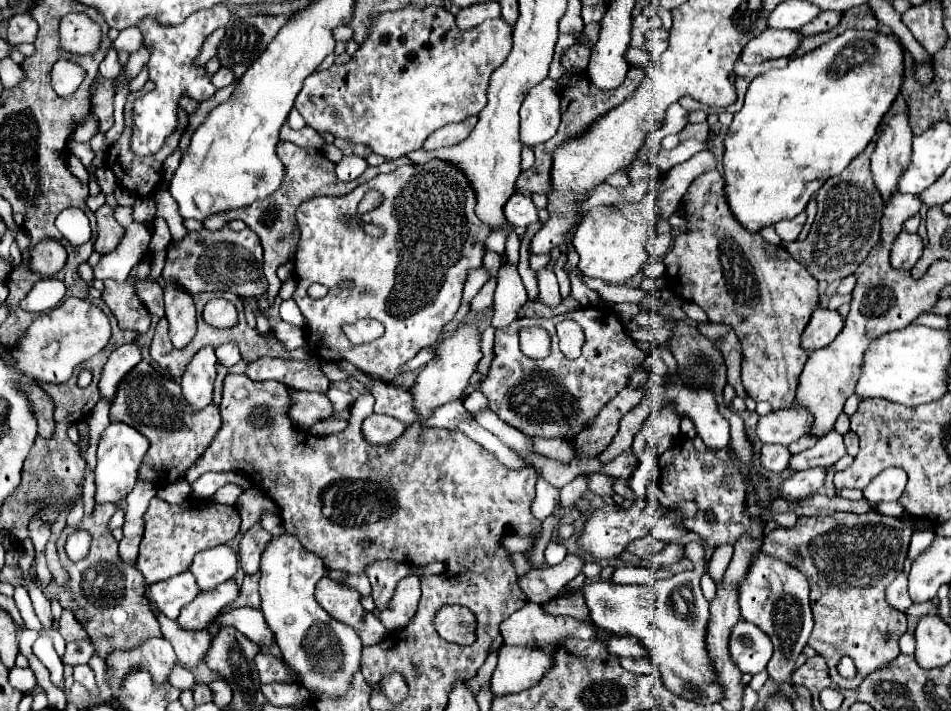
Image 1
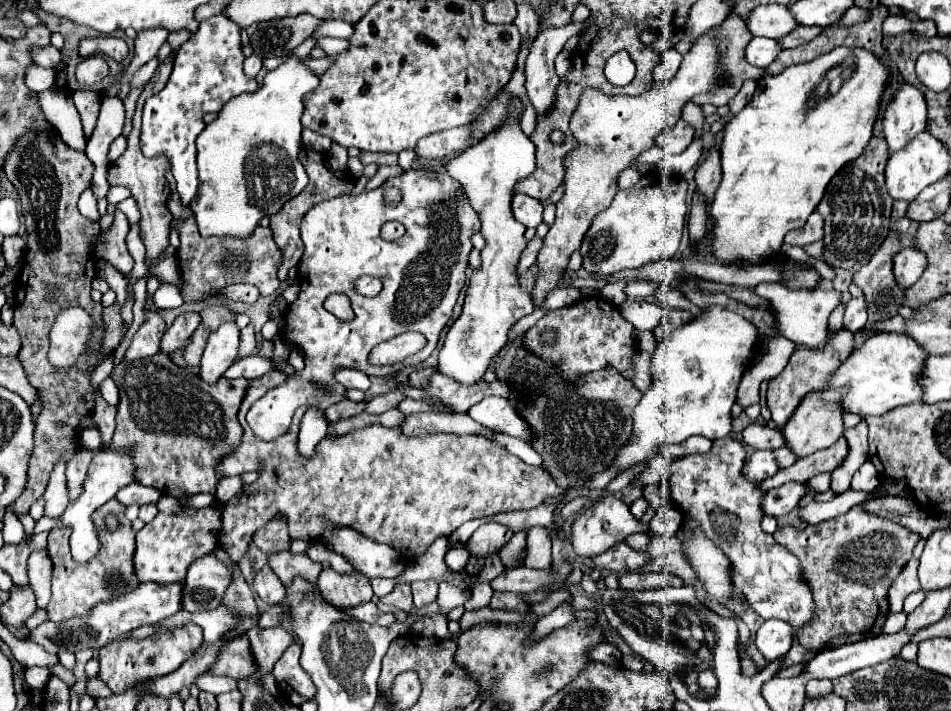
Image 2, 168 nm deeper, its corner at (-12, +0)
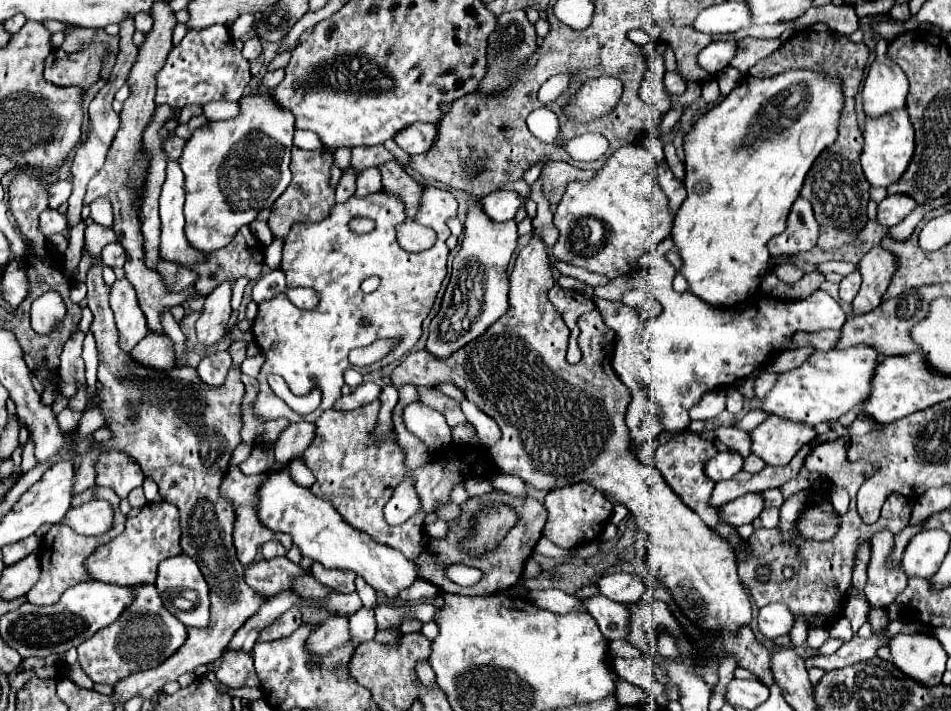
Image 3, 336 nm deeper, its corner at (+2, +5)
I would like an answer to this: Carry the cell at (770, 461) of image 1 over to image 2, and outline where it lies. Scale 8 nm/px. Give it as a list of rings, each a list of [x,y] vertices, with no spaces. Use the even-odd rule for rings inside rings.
[[[755,451],[743,467],[743,475],[751,481],[765,481],[773,477],[777,471],[779,467],[775,467],[773,451]]]

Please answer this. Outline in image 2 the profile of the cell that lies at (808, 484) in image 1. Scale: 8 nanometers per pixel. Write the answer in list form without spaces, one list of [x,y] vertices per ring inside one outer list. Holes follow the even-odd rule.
[[[787,483],[779,489],[771,489],[765,495],[763,501],[763,509],[765,515],[787,515],[789,511],[793,511],[807,495],[811,495],[811,487],[809,483]]]

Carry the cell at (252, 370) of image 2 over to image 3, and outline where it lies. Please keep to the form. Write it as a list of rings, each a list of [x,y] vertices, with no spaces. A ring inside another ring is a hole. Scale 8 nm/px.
[[[211,352],[201,360],[197,374],[205,384],[221,386],[225,382],[229,366],[231,366],[231,356],[227,352]]]

